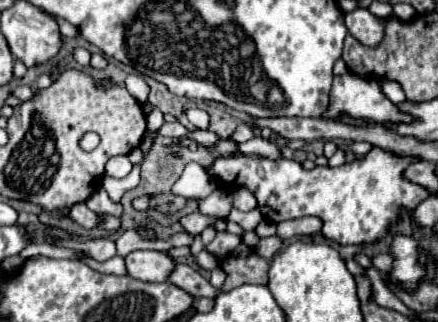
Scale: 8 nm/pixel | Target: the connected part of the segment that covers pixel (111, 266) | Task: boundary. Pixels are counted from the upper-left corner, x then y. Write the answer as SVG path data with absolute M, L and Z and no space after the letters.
M114 256L114 258L110 258L110 260L106 260L106 262L96 262L96 260L92 260L92 258L86 258L84 262L86 262L90 268L94 268L94 270L98 270L98 272L104 272L104 274L118 274L118 276L126 274L126 266L124 266L124 260L122 260L120 256Z

